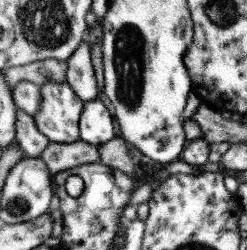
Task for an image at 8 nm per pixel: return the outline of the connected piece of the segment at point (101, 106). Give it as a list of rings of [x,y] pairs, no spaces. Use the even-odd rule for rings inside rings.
[[[97,97],[82,103],[78,126],[78,137],[93,146],[99,146],[114,138],[114,123],[110,108],[106,102]]]

